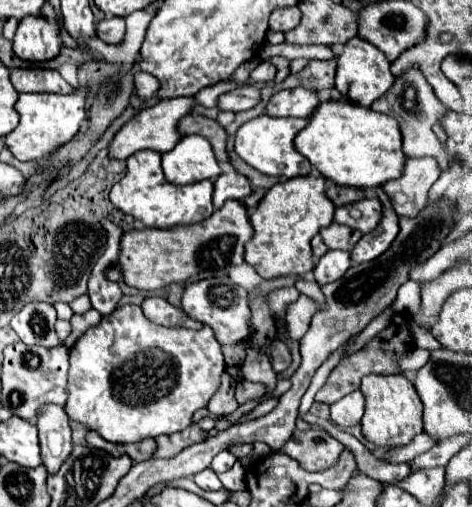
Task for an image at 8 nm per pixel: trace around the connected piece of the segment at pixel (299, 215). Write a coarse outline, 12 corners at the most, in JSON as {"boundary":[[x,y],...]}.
{"boundary":[[323,177],[277,183],[249,215],[263,279],[315,267],[333,221]]}

